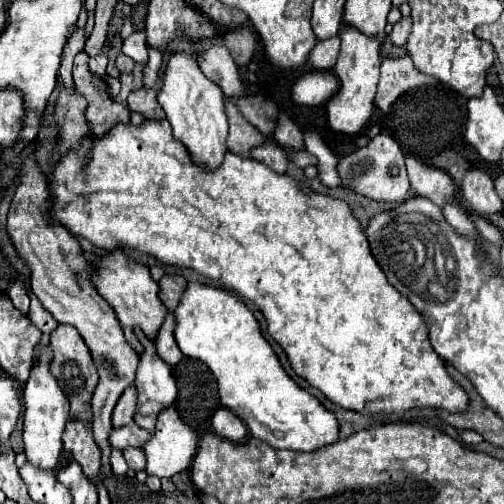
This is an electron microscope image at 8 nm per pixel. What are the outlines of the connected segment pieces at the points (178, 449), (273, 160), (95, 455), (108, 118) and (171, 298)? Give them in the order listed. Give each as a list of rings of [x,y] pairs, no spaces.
[[[165,408],[159,412],[155,432],[143,448],[147,454],[145,470],[159,478],[171,478],[173,474],[187,470],[195,456],[197,440],[199,434],[195,430],[187,430],[175,408]]]
[[[265,140],[261,146],[253,148],[251,158],[257,160],[257,162],[267,164],[269,168],[273,168],[279,174],[283,174],[287,170],[287,164],[289,164],[287,156],[283,156],[283,148],[279,148],[277,144],[271,144],[269,140]]]
[[[59,324],[59,328],[55,328],[51,332],[51,346],[53,346],[53,352],[55,352],[51,372],[57,376],[59,386],[63,388],[63,392],[67,392],[69,402],[71,402],[71,414],[69,414],[69,420],[67,420],[67,426],[65,426],[65,432],[63,432],[63,448],[67,452],[71,452],[71,456],[83,468],[85,476],[89,480],[97,482],[97,478],[103,478],[101,476],[101,468],[103,468],[101,464],[103,462],[101,461],[102,455],[99,452],[99,446],[95,444],[95,438],[93,432],[91,432],[91,420],[93,420],[91,396],[93,396],[93,390],[97,386],[97,368],[93,364],[91,350],[87,348],[85,340],[79,336],[79,332],[73,326],[63,326],[63,324]]]
[[[79,52],[75,56],[73,82],[89,102],[87,118],[91,120],[93,134],[103,138],[113,126],[129,124],[129,108],[125,104],[111,100],[111,96],[107,92],[107,82],[89,72],[87,60],[89,60],[89,56],[85,52]]]
[[[165,274],[159,280],[159,298],[167,306],[169,312],[173,312],[177,308],[185,284],[187,284],[187,280],[181,274]]]

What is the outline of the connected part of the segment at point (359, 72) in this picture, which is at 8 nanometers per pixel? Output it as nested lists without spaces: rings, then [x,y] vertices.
[[[341,28],[341,52],[337,64],[333,66],[333,74],[339,78],[339,90],[325,102],[325,112],[329,126],[335,132],[343,134],[359,134],[367,120],[373,114],[373,100],[379,82],[379,64],[381,64],[381,38],[367,38],[355,28]]]

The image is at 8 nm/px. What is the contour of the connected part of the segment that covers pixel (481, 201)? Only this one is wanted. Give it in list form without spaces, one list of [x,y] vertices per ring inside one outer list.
[[[479,168],[467,170],[467,174],[463,176],[461,192],[463,192],[463,198],[469,202],[471,210],[479,216],[489,216],[489,214],[501,212],[503,208],[503,202],[493,188],[493,180],[485,170],[479,170]]]

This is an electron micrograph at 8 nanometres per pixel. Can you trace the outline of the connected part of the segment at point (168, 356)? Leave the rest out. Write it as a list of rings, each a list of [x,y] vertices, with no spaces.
[[[167,314],[167,320],[163,322],[163,326],[161,326],[159,334],[157,334],[157,350],[159,350],[159,356],[167,364],[171,364],[171,366],[175,366],[177,362],[181,362],[181,358],[183,358],[183,354],[177,348],[175,338],[173,338],[173,328],[175,328],[175,320],[173,320],[171,314]]]

